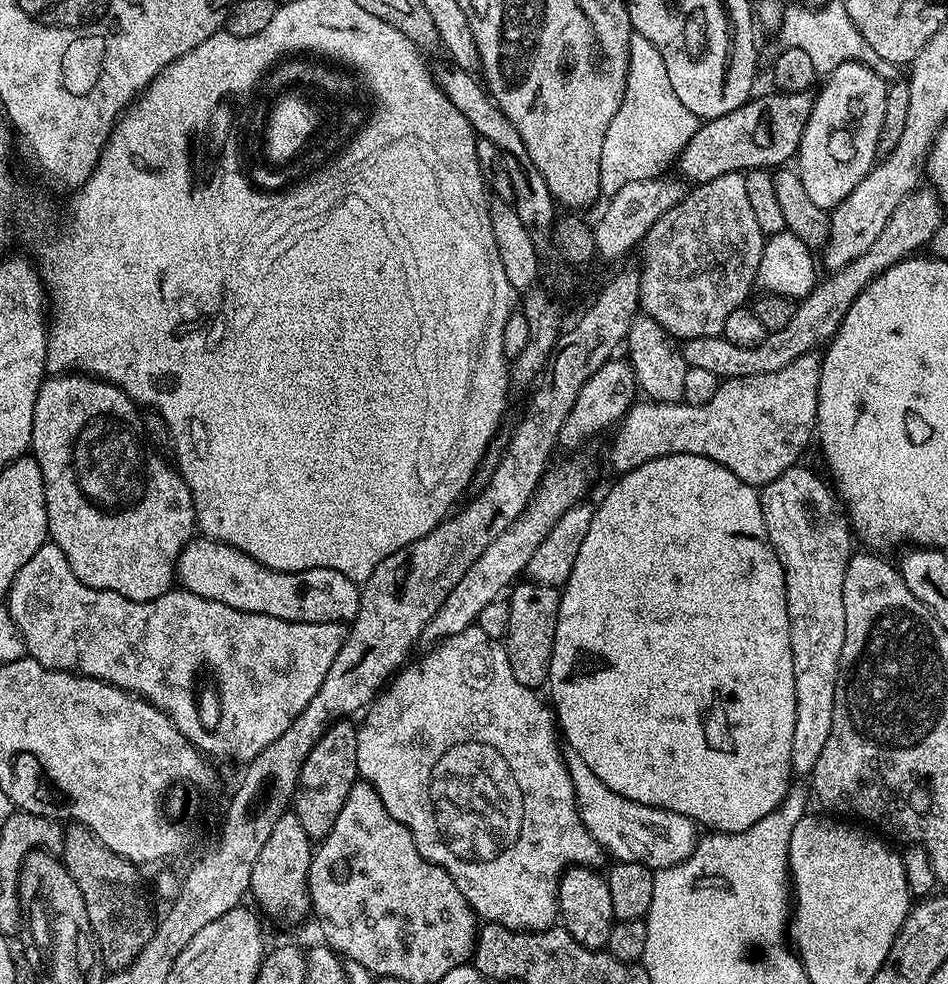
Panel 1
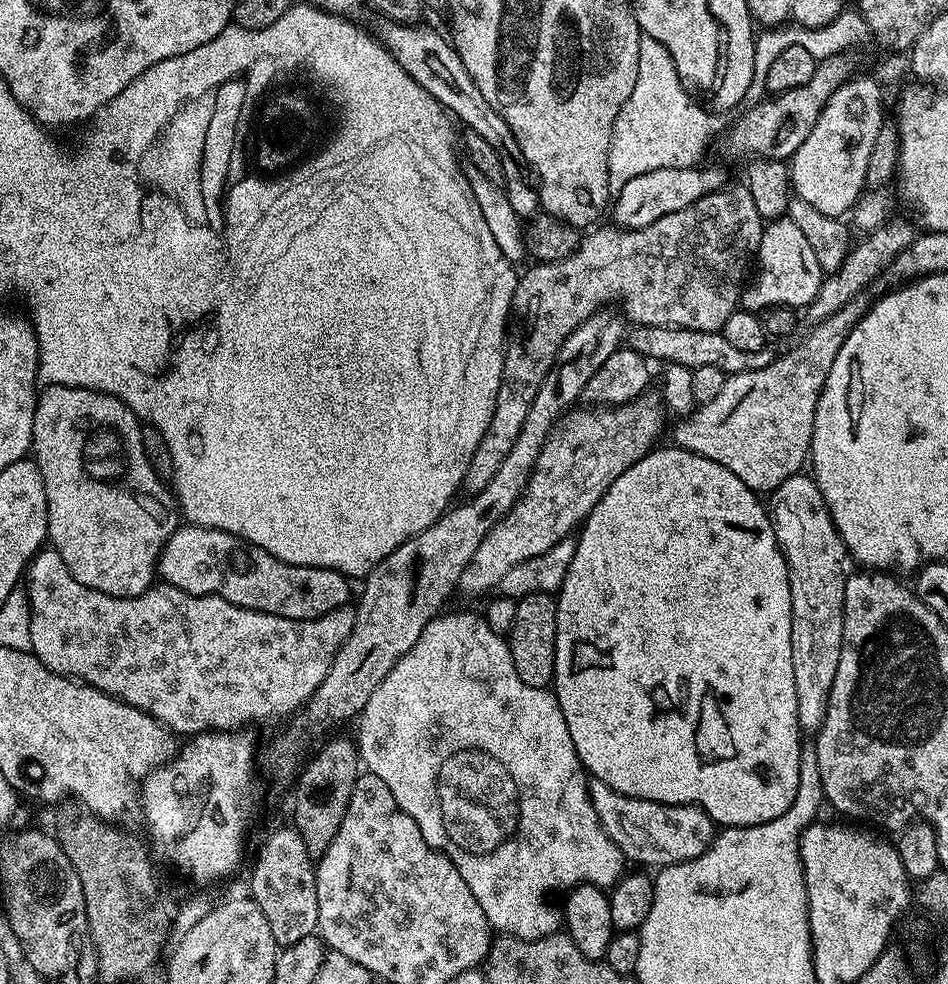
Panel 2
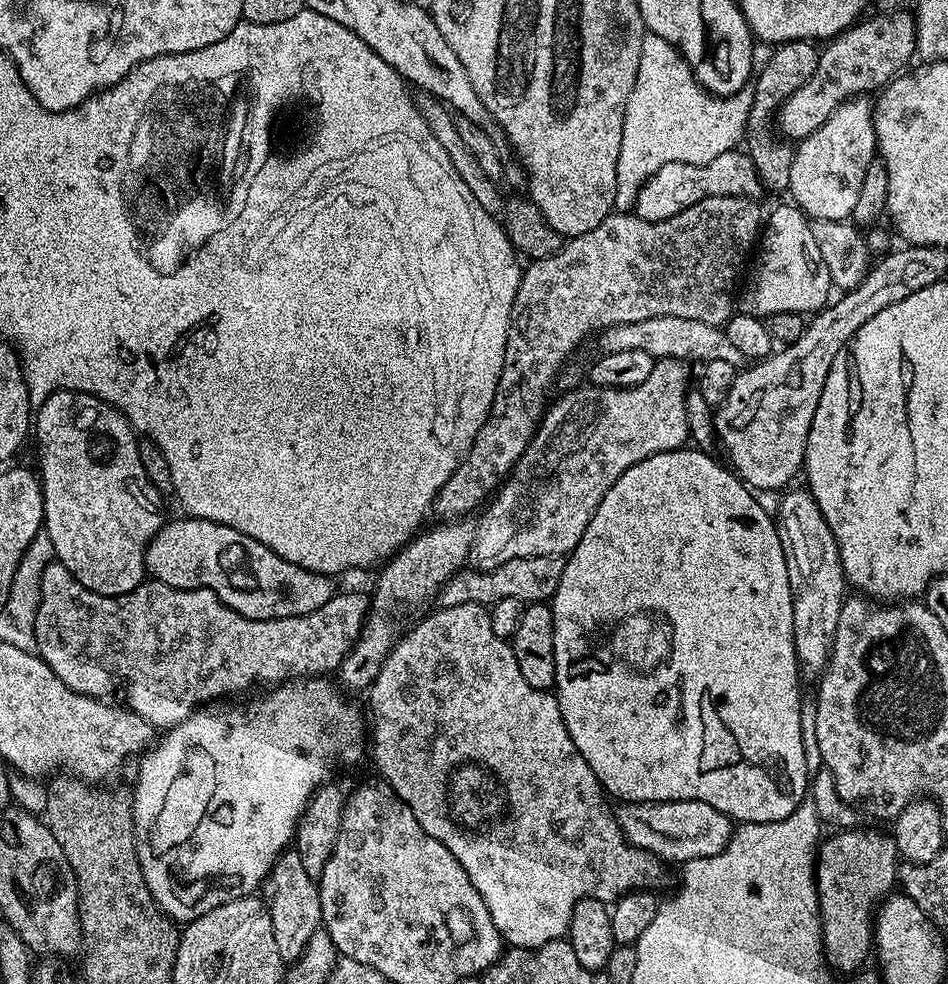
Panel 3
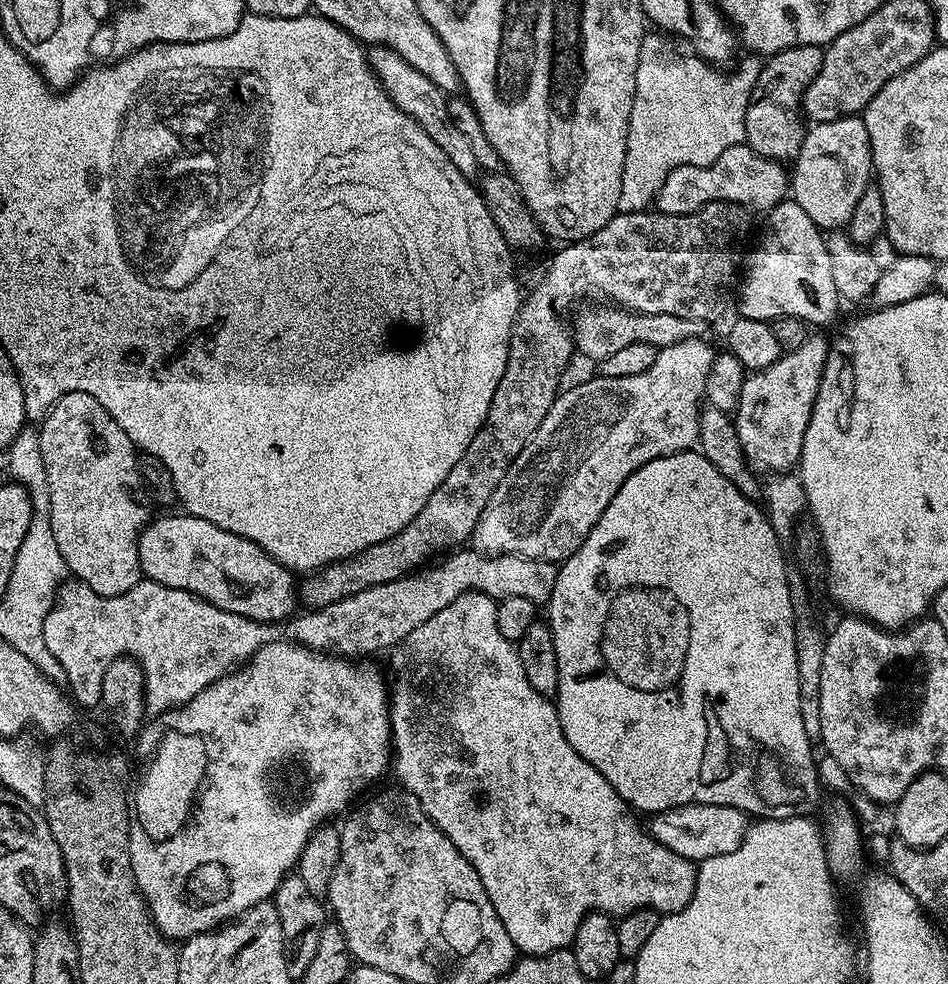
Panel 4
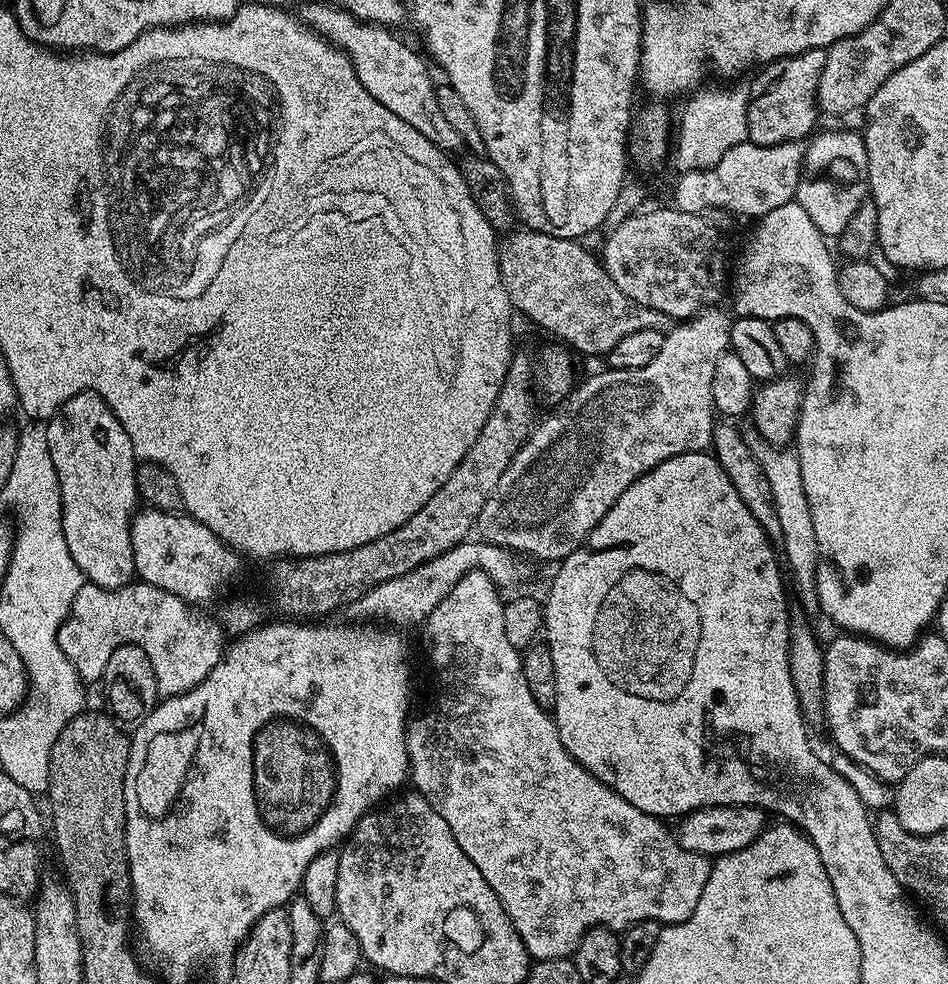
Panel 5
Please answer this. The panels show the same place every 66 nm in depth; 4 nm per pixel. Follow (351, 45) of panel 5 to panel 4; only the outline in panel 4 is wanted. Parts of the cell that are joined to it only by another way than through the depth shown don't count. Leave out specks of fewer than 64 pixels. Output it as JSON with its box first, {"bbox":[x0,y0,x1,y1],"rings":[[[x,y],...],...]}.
{"bbox":[370,47,482,182],"rings":[[[373,47],[370,52],[370,63],[372,73],[380,79],[381,86],[394,102],[394,106],[398,106],[402,114],[414,118],[414,122],[418,122],[418,126],[426,130],[427,136],[434,141],[434,146],[438,146],[438,150],[442,150],[442,154],[450,158],[450,162],[454,162],[458,174],[462,174],[470,182],[475,181],[481,175],[482,169],[478,166],[478,158],[474,158],[470,138],[462,134],[462,130],[454,126],[454,118],[450,118],[449,97],[445,92],[434,86],[430,78],[418,74],[414,66],[410,66],[398,53],[389,48]]]}

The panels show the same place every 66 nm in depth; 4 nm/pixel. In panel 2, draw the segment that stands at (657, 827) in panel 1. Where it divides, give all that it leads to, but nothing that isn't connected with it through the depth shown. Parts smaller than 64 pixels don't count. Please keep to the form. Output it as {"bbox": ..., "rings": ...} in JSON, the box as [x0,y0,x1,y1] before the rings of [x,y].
{"bbox":[588,779,718,866],"rings":[[[594,779],[588,781],[588,793],[602,830],[606,830],[624,857],[629,861],[637,860],[640,866],[681,864],[698,858],[698,854],[712,845],[718,831],[712,819],[694,804],[659,804],[653,800],[630,798]]]}

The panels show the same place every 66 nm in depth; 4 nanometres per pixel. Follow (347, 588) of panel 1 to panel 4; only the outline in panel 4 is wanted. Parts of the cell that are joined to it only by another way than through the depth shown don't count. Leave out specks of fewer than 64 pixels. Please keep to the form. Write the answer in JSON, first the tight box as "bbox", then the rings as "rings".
{"bbox":[138,515,298,621],"rings":[[[157,515],[142,530],[138,558],[141,573],[147,579],[186,590],[222,610],[251,620],[287,621],[297,611],[298,580],[291,568],[279,564],[254,542],[214,526],[206,518],[179,515]]]}

